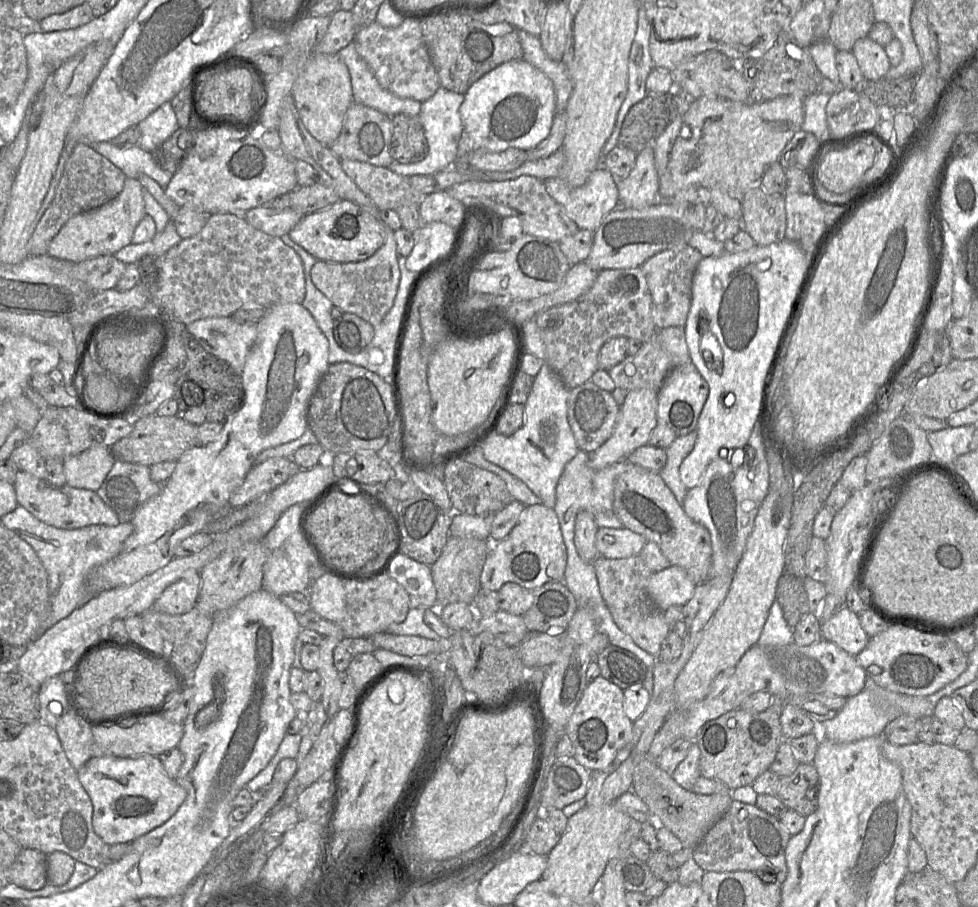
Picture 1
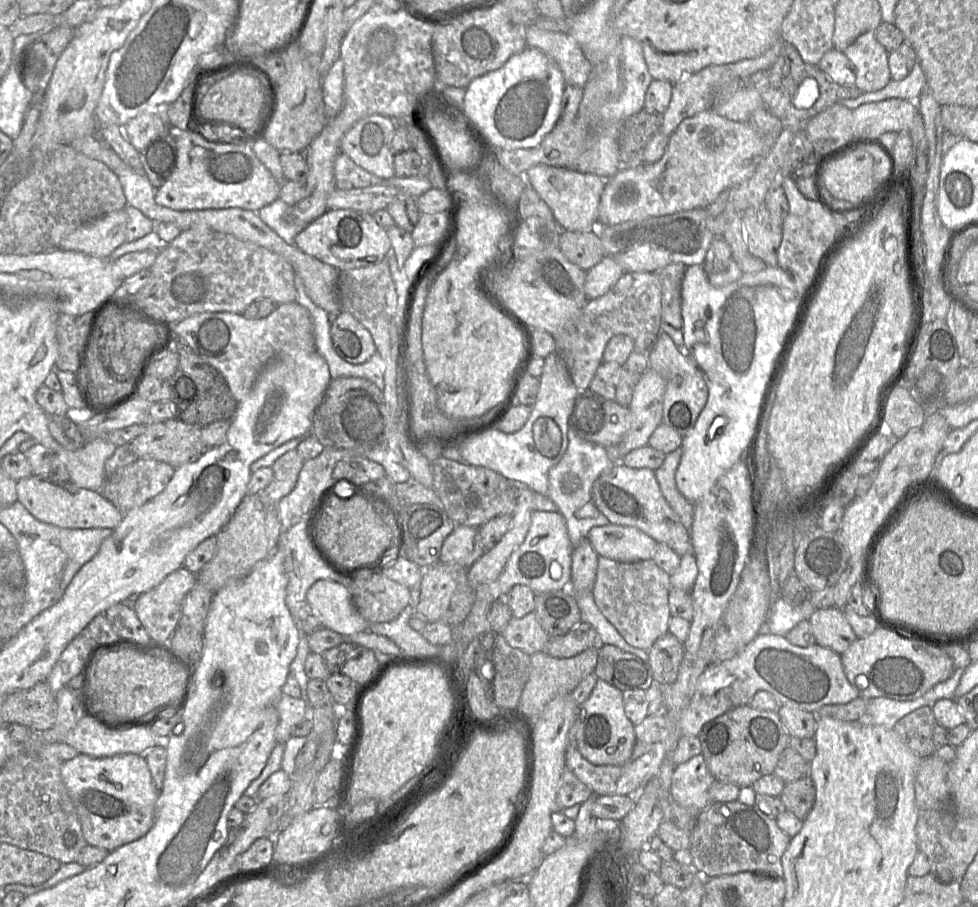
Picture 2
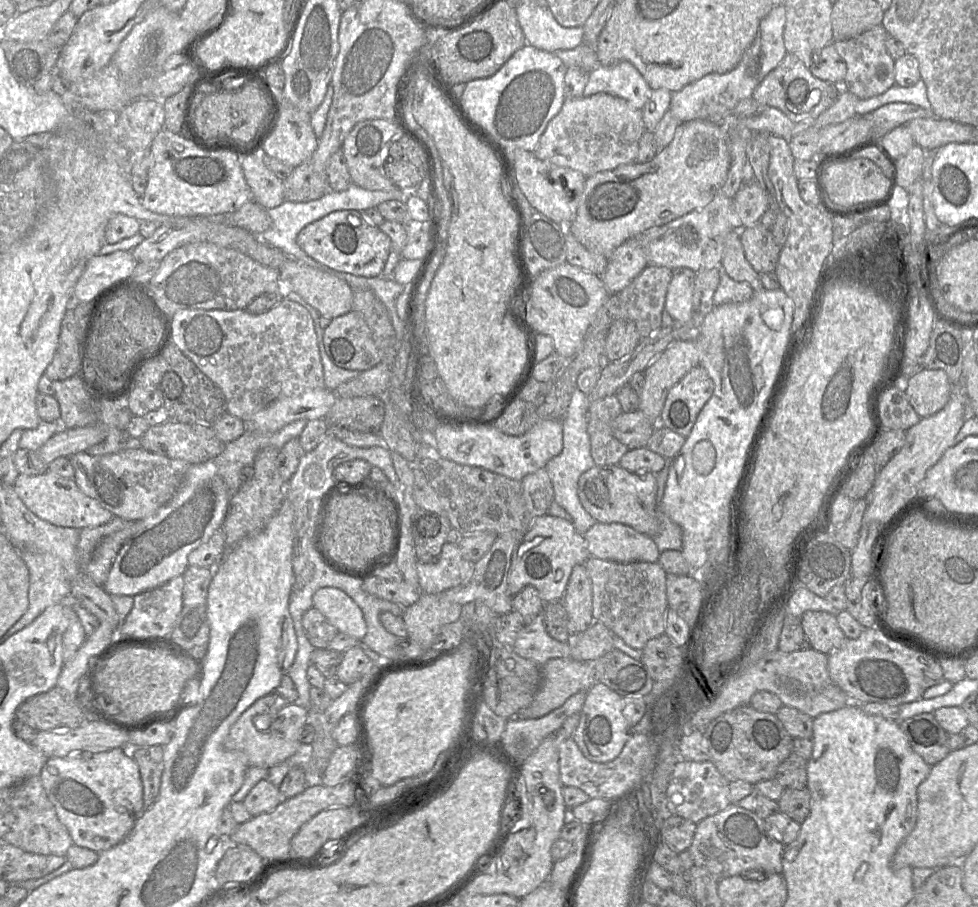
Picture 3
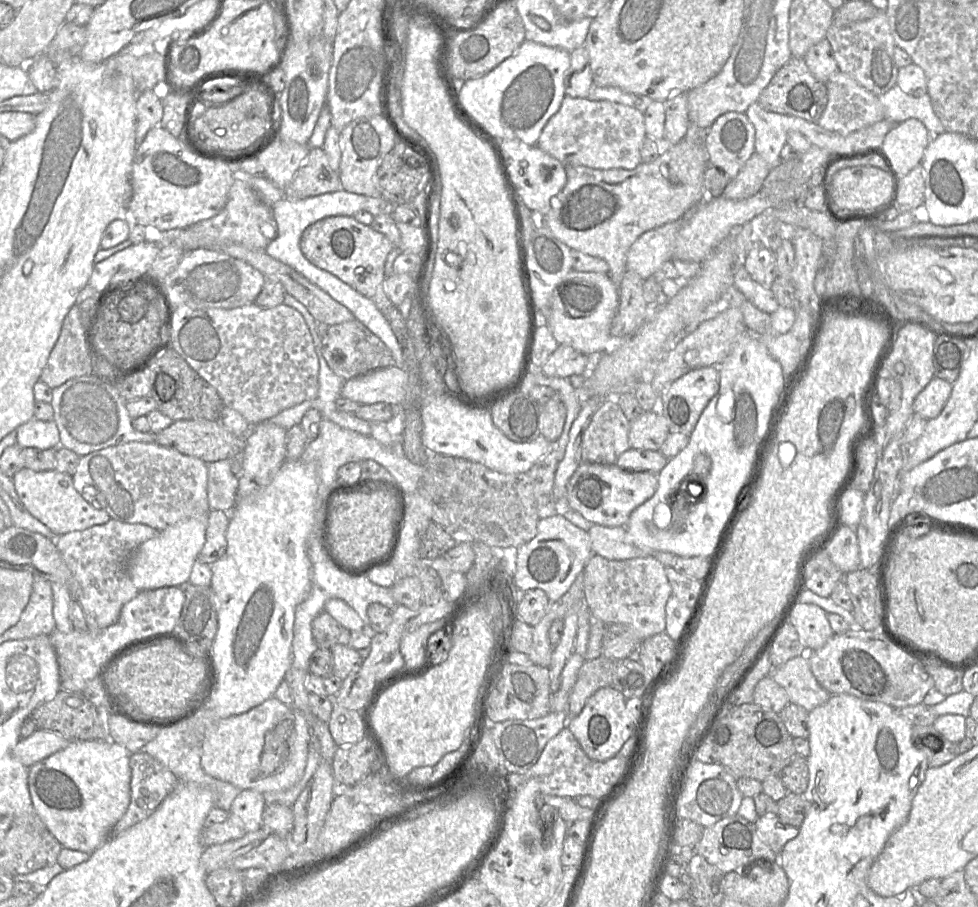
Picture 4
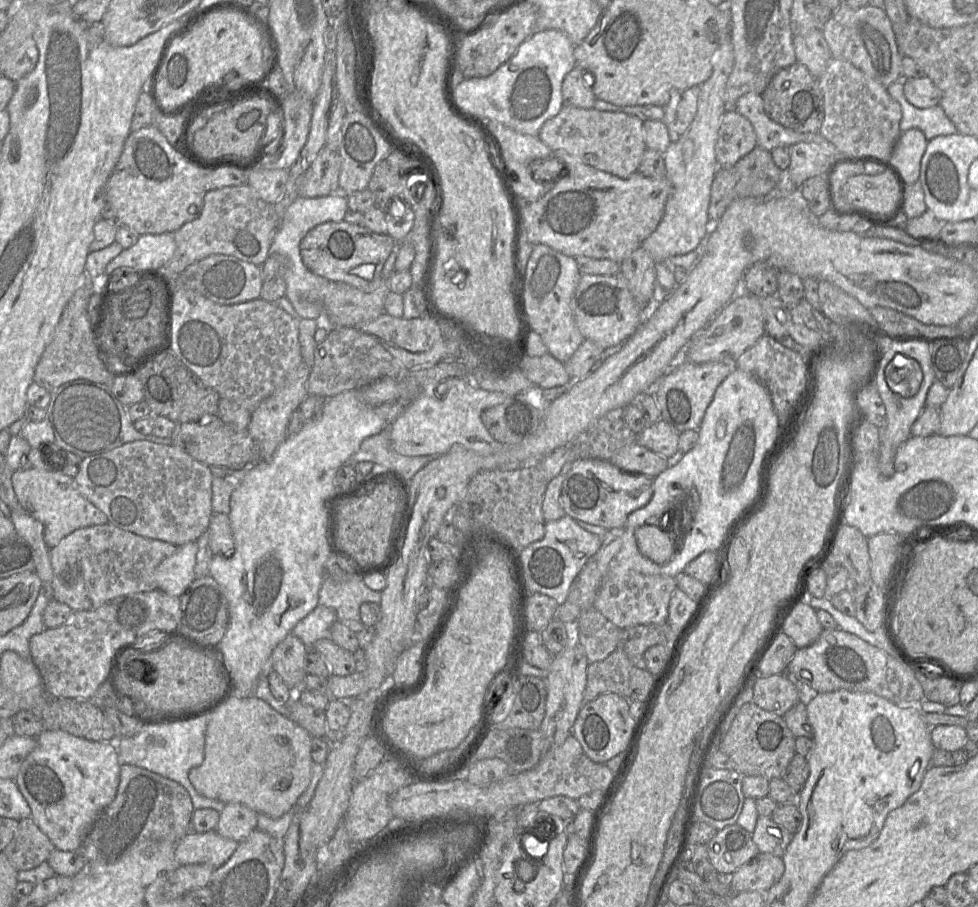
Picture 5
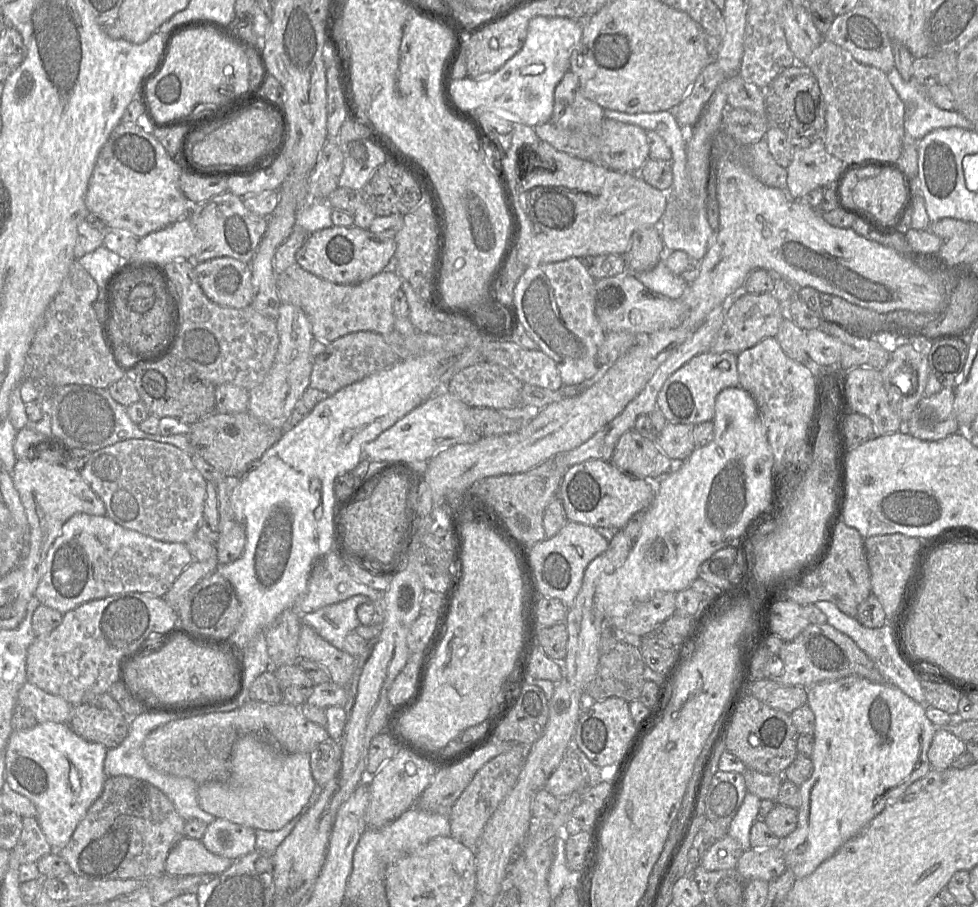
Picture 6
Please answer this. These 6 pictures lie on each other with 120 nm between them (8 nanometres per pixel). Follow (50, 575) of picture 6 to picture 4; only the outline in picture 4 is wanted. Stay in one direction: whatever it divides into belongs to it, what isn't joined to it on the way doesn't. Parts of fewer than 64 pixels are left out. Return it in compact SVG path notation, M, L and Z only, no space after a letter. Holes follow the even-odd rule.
M110 519L105 524L56 537L56 547L73 575L69 592L83 609L88 631L100 632L116 623L122 607L139 594L128 574L128 561L142 543L158 533L144 524Z

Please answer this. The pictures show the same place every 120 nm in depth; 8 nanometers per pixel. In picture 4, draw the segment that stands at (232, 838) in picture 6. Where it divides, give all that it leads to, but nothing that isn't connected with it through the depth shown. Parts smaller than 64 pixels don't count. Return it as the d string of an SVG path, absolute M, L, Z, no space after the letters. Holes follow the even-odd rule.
M242 790L234 799L229 815L237 816L246 833L262 828L262 817L266 807L264 795L255 790Z

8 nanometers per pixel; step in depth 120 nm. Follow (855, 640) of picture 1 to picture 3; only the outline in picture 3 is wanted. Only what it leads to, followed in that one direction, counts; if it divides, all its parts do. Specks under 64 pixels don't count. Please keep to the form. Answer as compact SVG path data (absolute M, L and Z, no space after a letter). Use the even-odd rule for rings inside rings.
M806 611L801 616L801 625L810 647L826 655L837 650L846 639L836 616L824 611Z

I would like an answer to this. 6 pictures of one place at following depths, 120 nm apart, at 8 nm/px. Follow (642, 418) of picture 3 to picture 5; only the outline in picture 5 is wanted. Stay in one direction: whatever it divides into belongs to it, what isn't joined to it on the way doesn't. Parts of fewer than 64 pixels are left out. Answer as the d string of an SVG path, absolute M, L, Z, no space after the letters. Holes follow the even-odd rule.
M665 420L648 425L642 432L636 434L636 441L666 458L679 455L678 442L680 432Z

